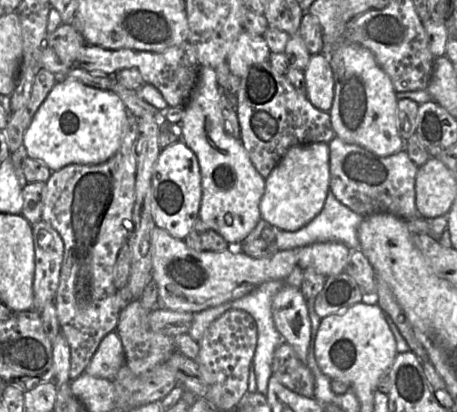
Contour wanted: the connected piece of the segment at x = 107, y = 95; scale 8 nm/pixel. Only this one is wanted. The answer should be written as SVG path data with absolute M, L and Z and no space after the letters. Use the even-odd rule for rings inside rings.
M59 78L25 131L23 146L28 157L44 162L52 172L70 164L98 165L118 151L128 115L123 101L113 91L97 89L73 78Z

